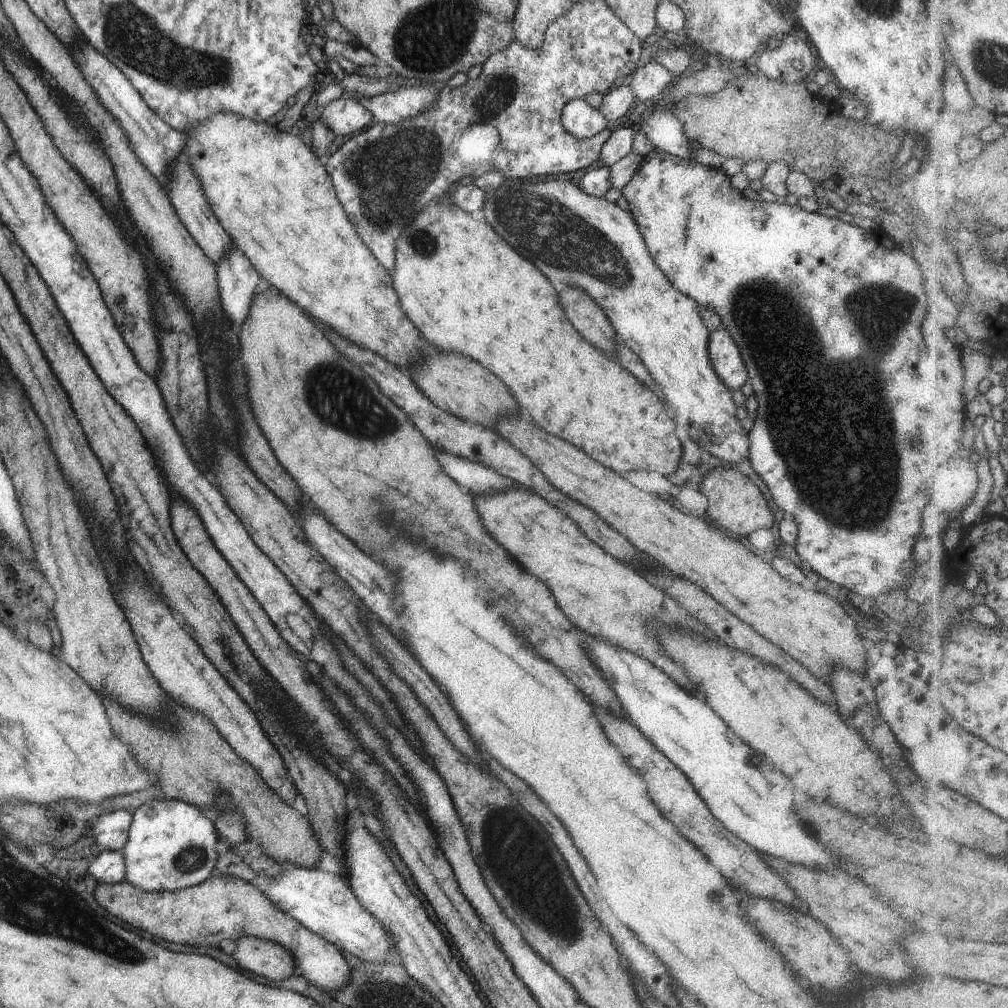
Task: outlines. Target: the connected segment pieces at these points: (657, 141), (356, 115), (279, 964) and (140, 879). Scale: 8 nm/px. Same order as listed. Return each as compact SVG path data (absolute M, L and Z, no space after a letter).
M670 105L658 106L642 122L639 132L646 134L656 149L669 152L684 160L693 159L693 143L686 138L684 126L672 114Z
M336 98L324 108L319 108L322 120L335 136L355 134L373 123L372 113L358 98Z
M244 936L235 940L232 958L240 968L250 970L260 977L273 980L274 984L288 978L296 970L294 956L280 944L257 936Z
M150 800L136 808L124 848L126 882L146 892L175 891L211 877L220 842L214 824L196 806L178 800Z

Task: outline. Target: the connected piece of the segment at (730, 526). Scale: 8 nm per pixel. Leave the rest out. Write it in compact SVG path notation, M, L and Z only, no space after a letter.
M712 468L704 474L698 490L708 499L705 510L710 520L714 520L718 527L730 530L736 536L748 536L760 528L771 529L774 524L772 511L758 486L746 475L735 469Z

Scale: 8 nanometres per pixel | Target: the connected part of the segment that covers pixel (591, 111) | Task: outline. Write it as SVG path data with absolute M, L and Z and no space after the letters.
M585 99L568 102L561 114L562 126L578 139L587 139L608 128L607 118L599 109L590 106Z

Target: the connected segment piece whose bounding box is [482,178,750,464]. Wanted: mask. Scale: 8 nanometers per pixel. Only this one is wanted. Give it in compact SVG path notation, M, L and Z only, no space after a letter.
M506 179L498 188L486 193L482 206L485 220L494 226L494 230L542 271L544 276L554 280L558 287L576 286L582 288L609 318L619 339L637 354L653 377L656 386L666 398L666 406L672 414L675 424L687 430L703 451L724 462L736 464L749 458L749 434L736 418L736 404L732 399L733 391L722 382L710 362L708 342L710 331L702 320L701 305L693 298L678 292L666 275L656 266L654 258L640 234L632 213L623 210L617 203L586 194L568 180Z

